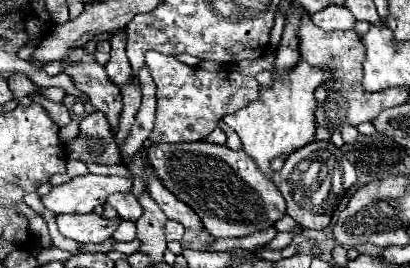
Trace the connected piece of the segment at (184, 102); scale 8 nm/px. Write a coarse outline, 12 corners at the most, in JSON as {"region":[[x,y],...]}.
{"region":[[147,52],[153,144],[203,140],[257,80]]}

